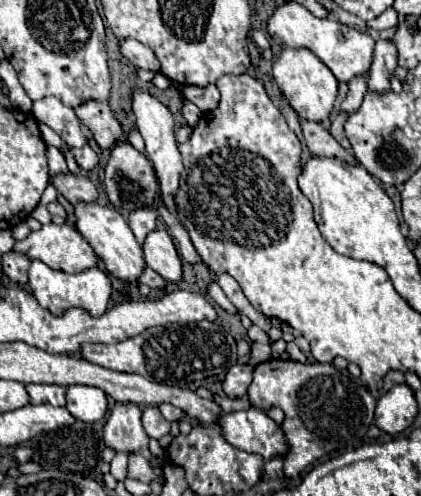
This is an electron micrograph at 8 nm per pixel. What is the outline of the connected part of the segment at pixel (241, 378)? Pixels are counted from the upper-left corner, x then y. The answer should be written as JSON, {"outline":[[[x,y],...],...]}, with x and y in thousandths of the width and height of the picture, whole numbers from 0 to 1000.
{"outline":[[[563,732],[553,736],[530,768],[530,788],[539,800],[558,804],[558,800],[577,800],[596,776],[601,764],[601,740],[587,732]]]}

